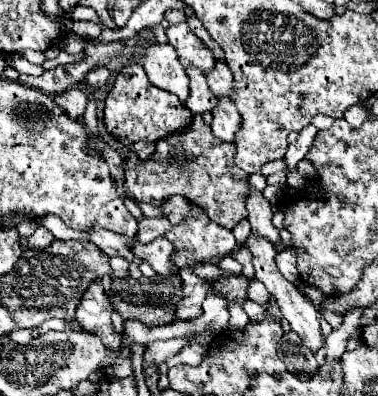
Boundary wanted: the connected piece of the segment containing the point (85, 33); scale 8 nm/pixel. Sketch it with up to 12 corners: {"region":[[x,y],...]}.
{"region":[[74,21],[72,31],[86,39],[100,35],[100,25],[92,21]]}

